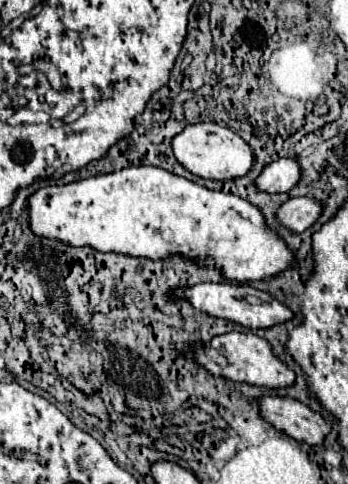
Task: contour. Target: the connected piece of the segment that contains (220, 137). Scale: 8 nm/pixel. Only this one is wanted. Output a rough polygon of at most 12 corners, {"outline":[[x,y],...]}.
{"outline":[[217,123],[187,125],[177,161],[203,179],[229,181],[253,169],[255,153]]}

